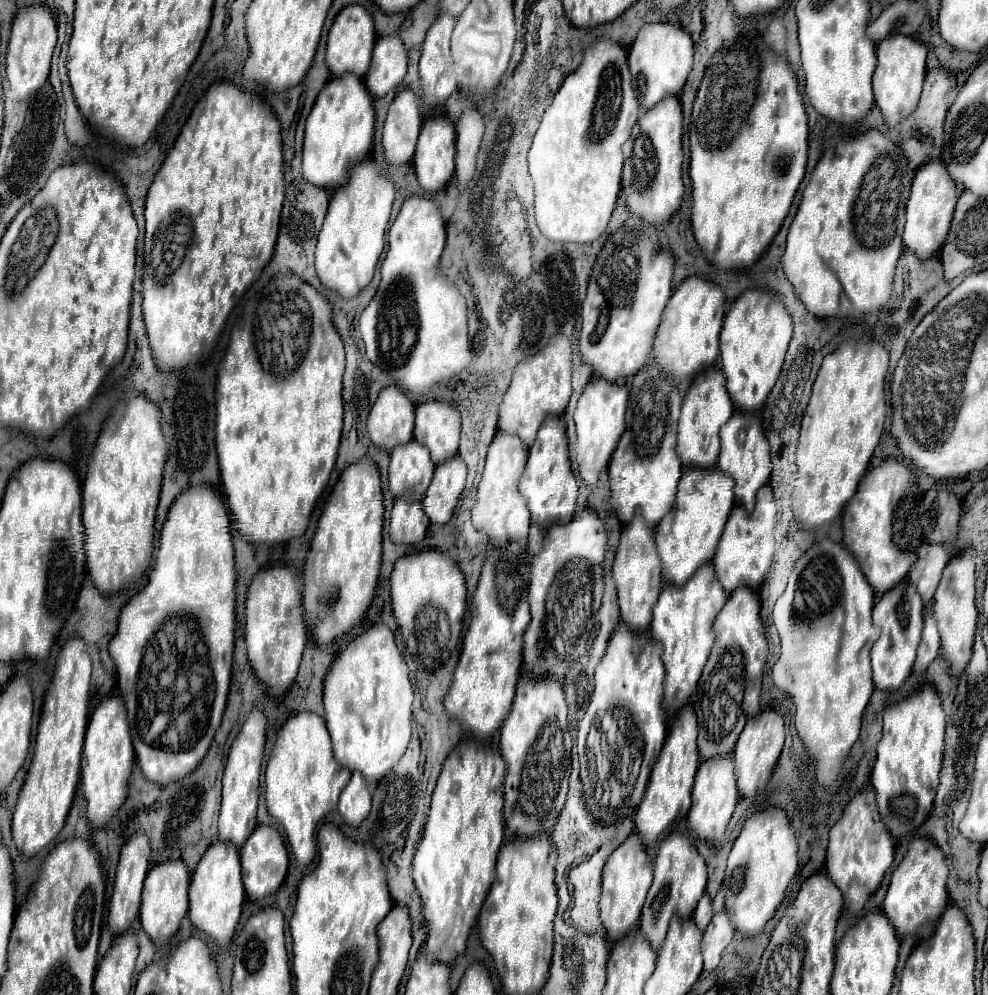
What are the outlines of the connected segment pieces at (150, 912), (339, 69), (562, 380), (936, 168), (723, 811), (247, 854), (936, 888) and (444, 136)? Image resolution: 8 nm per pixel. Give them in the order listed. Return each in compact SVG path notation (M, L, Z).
M167 859L149 869L143 885L143 903L141 903L139 919L141 919L143 931L151 937L153 943L165 945L179 929L179 923L185 917L189 907L189 899L187 899L189 881L191 881L189 869L181 859Z
M347 5L341 9L341 13L335 17L329 35L327 35L327 55L325 63L329 71L339 77L343 73L355 73L357 77L365 77L369 63L371 63L371 53L375 45L375 29L373 29L373 17L363 5Z
M555 335L549 343L527 361L515 367L511 385L499 407L499 429L515 433L531 447L541 421L547 415L563 415L571 397L571 341L565 335Z
M929 159L925 165L917 169L911 183L911 195L907 201L907 215L905 215L907 221L905 221L903 241L905 247L917 253L919 259L929 259L941 249L943 241L947 239L957 199L959 199L959 187L957 183L953 183L949 171L945 171L945 165L939 159Z
M725 755L725 759L707 759L699 763L695 783L693 783L693 803L687 815L687 825L701 839L721 839L725 827L733 815L733 809L739 801L737 779L733 773L733 757Z
M259 825L253 835L249 835L249 839L245 841L245 845L241 847L241 867L243 867L243 887L249 899L263 899L269 893L275 893L287 873L287 849L283 845L283 839L279 835L279 831L271 825Z
M921 837L909 843L903 861L897 865L897 869L891 875L891 883L883 901L883 911L901 937L911 935L915 939L927 939L933 933L935 921L941 917L943 909L949 903L947 873L949 871L947 871L945 855L931 839Z
M447 117L427 119L421 127L413 167L425 191L439 191L455 171L455 125Z

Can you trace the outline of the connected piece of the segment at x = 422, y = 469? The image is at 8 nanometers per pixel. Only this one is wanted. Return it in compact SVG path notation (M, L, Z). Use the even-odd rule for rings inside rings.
M411 439L405 445L397 445L391 451L389 463L389 489L395 497L415 495L423 497L431 477L435 471L435 463L429 457L429 449Z

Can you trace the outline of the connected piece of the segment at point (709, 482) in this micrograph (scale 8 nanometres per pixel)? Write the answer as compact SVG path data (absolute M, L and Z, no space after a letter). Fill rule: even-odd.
M687 467L683 471L681 483L677 485L677 501L673 505L673 511L661 519L655 535L665 581L681 587L699 565L705 565L713 559L731 509L733 479L729 479L729 475L721 475L721 471L717 469L701 471L697 467Z

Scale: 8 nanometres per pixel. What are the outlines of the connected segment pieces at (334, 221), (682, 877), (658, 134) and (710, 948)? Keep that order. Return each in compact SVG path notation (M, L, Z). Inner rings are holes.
M365 157L361 163L357 163L357 167L353 167L353 171L349 171L349 181L333 193L327 217L319 231L319 241L315 249L315 271L325 287L349 299L369 285L385 245L385 227L389 223L391 205L391 179L375 165L373 159Z
M669 833L659 845L653 873L655 877L653 877L653 885L649 889L649 895L641 913L639 929L651 941L653 949L659 951L661 943L665 941L669 919L673 911L677 909L679 901L687 895L687 899L693 899L693 905L697 905L697 901L701 899L705 891L705 883L707 883L707 865L705 865L705 859L699 855L695 845L687 837L683 837L681 833Z
M665 97L657 107L645 111L635 125L629 141L623 147L625 167L623 167L623 195L629 211L637 213L645 221L653 225L663 225L671 219L671 215L679 209L683 199L683 181L681 181L681 165L683 165L683 113L677 97Z
M727 911L713 913L705 933L703 933L703 959L705 959L705 971L713 971L719 965L721 953L733 939L733 925L727 915Z

